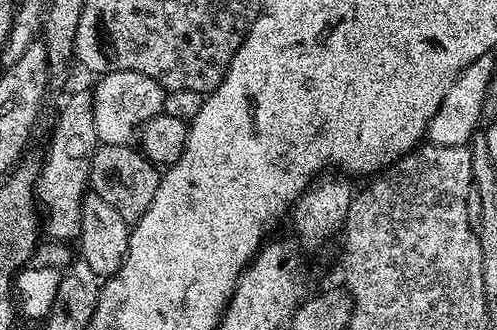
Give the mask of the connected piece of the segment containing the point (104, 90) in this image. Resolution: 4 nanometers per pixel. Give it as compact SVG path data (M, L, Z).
M112 71L109 75L99 76L97 83L100 84L96 91L91 92L91 96L96 137L101 144L131 144L137 138L138 129L164 111L164 88L158 81L142 73Z

